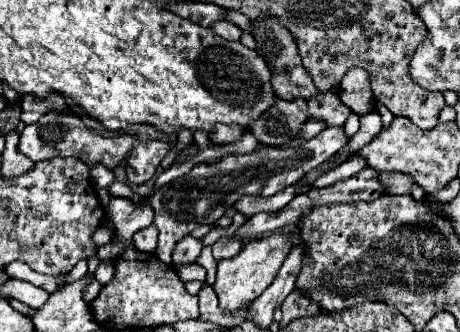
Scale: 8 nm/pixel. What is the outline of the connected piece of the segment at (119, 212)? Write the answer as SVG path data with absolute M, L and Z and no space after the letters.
M114 198L108 204L106 212L114 220L116 226L114 234L117 236L117 241L99 247L97 254L100 260L117 257L132 244L134 232L152 224L152 210L148 206L140 204L138 208L132 208L132 204L122 198Z

